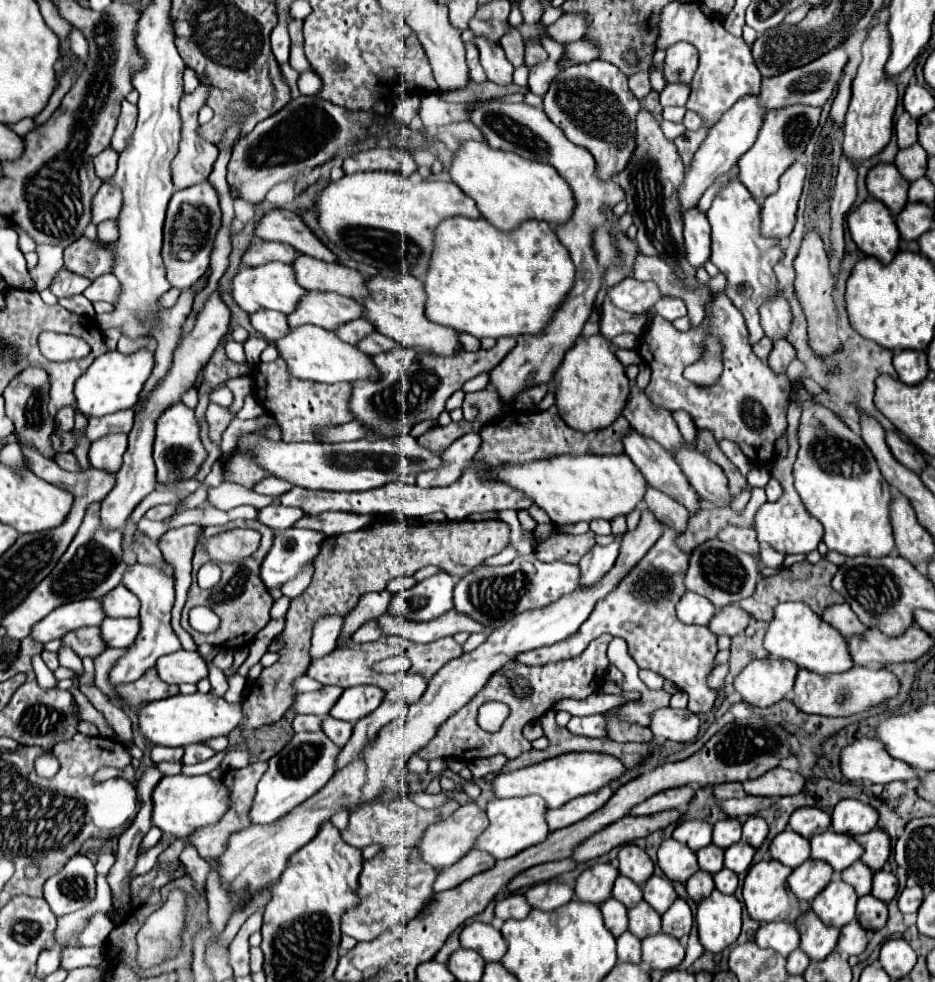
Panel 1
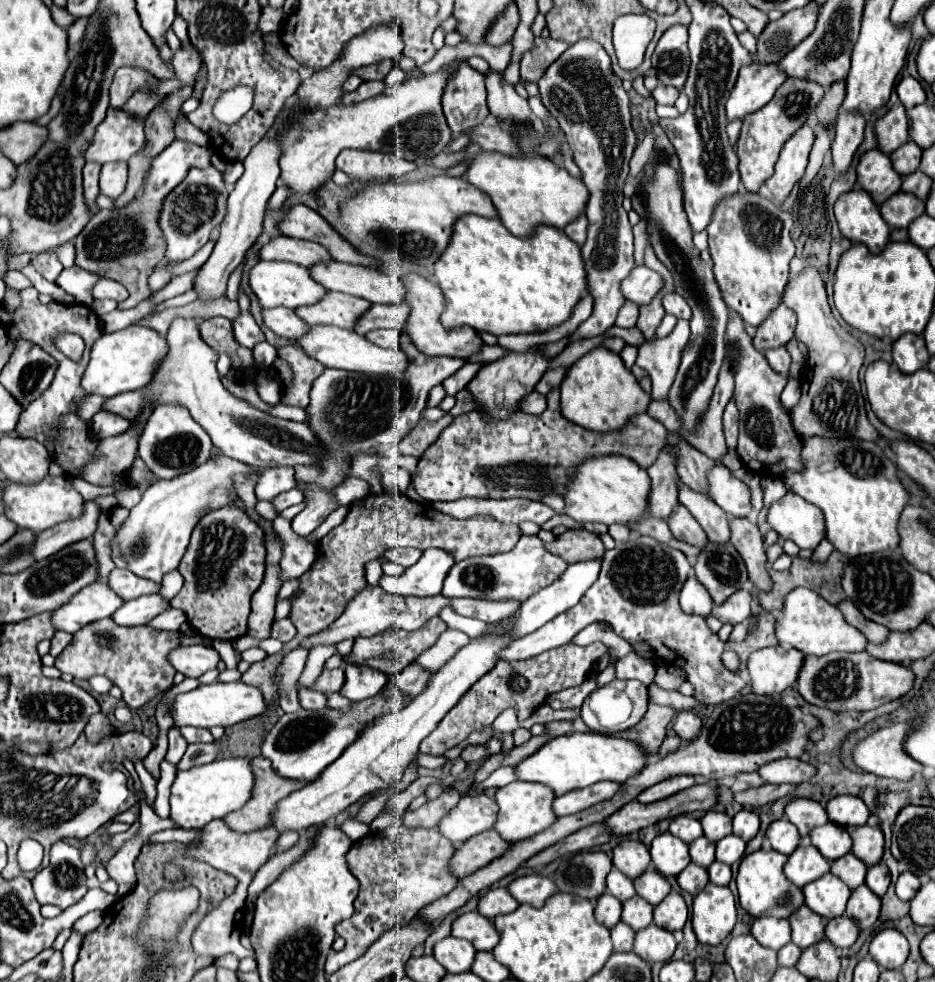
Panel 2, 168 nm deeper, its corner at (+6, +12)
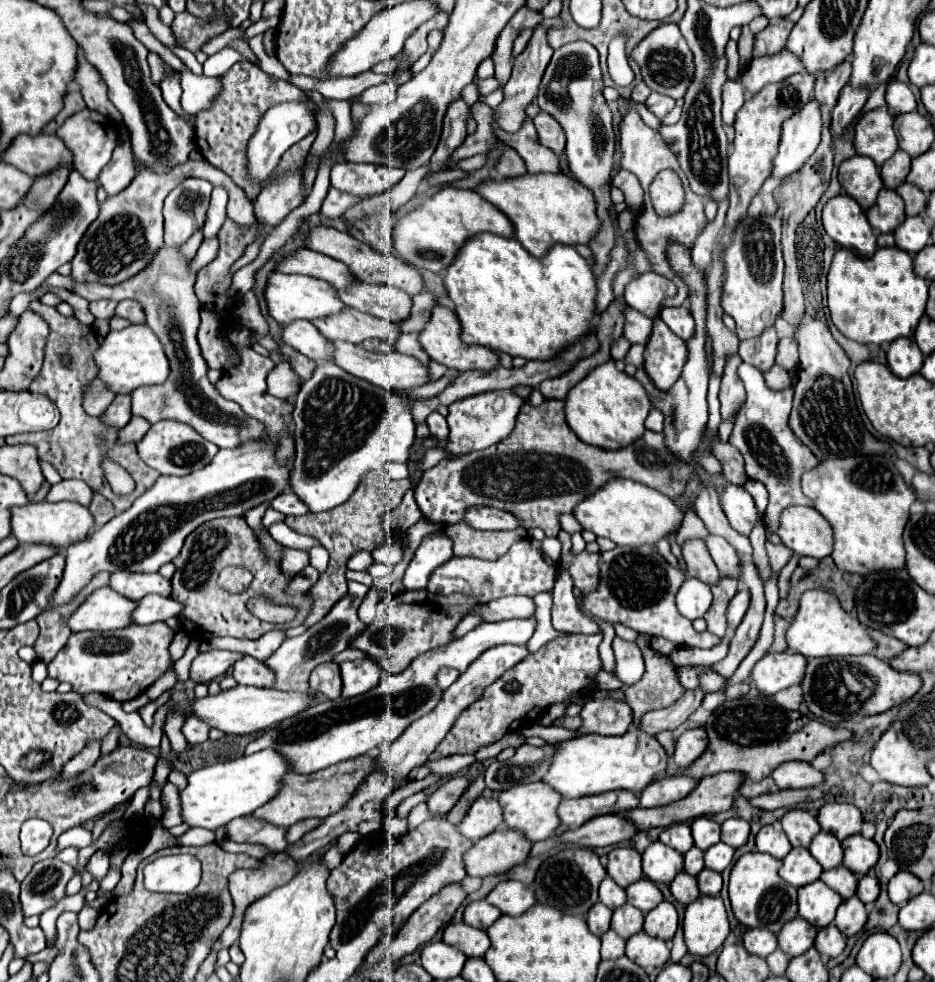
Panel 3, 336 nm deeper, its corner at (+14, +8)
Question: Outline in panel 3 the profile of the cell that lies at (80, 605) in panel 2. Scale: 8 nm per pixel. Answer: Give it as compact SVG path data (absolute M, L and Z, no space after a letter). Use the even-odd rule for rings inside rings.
M100 587L96 593L88 595L84 603L68 617L70 631L108 631L122 629L130 625L132 607L136 607L130 599L118 595L110 587Z

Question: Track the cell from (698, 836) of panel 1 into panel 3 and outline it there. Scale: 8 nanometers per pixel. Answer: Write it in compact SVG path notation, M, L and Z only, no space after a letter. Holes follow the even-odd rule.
M674 823L674 825L666 827L660 833L660 841L674 847L674 849L678 849L680 853L686 853L694 845L690 825L686 825L686 823Z

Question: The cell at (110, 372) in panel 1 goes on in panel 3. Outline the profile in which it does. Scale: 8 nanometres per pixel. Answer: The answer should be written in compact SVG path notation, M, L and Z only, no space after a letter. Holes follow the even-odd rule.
M130 325L120 331L110 331L94 353L98 379L116 395L128 395L142 385L158 385L168 377L168 359L156 335L146 325Z

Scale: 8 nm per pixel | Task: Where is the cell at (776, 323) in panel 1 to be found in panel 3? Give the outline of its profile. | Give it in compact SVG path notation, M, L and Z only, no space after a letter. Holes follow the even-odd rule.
M768 327L762 335L740 341L738 355L742 357L742 361L746 361L746 363L754 365L756 369L764 371L764 369L770 369L772 363L774 363L776 345L778 345L776 329Z

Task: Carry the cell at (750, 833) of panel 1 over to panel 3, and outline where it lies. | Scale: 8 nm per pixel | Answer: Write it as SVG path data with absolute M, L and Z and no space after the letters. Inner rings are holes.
M732 817L722 823L722 841L732 845L734 849L742 847L748 841L748 835L750 835L750 823L740 817Z

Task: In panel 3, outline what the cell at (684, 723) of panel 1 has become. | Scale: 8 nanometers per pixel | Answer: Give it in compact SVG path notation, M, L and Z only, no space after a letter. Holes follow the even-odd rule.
M688 729L684 731L678 741L676 741L676 749L674 749L674 763L678 767L690 765L696 757L700 757L700 753L706 749L708 739L704 729Z

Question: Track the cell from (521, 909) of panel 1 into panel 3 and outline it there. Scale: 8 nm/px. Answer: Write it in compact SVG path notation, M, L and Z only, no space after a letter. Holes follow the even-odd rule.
M486 899L480 901L472 901L466 909L464 909L464 921L472 927L478 929L488 929L498 917L500 917L500 909L496 909L492 903L488 903Z

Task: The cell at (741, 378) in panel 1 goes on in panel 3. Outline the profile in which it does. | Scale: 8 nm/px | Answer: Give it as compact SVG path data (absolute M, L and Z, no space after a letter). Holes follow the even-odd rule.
M748 363L738 367L738 377L742 379L748 399L744 407L736 415L736 429L732 429L730 445L734 445L746 463L746 475L750 479L758 479L766 485L770 493L770 503L766 507L768 531L774 533L778 529L778 515L782 509L790 505L812 505L800 491L800 477L804 471L816 467L816 457L802 441L788 429L788 415L792 409L792 389L772 391L766 387L764 377L758 369Z

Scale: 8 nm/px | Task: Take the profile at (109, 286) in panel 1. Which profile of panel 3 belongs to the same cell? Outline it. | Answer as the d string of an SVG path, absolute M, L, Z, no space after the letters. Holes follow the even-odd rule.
M108 299L92 301L92 303L90 303L90 311L92 311L92 315L98 317L98 319L110 319L110 317L114 315L112 303L114 303L114 301L108 301Z

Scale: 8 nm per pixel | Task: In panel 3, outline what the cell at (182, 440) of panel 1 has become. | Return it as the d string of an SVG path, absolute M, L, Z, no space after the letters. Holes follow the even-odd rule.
M170 419L154 423L148 429L148 433L136 443L136 449L138 449L140 459L148 467L156 469L160 475L188 475L188 473L208 465L208 461L218 451L216 445L212 445L210 441L200 437L192 427L188 427L180 421L170 421Z

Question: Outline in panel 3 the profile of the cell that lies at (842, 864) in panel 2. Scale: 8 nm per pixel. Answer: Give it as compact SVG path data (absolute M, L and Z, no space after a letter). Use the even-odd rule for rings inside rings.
M838 865L836 869L824 871L820 877L828 887L832 887L836 893L840 893L844 899L852 897L856 893L856 885L858 885L858 875L854 875L848 867Z

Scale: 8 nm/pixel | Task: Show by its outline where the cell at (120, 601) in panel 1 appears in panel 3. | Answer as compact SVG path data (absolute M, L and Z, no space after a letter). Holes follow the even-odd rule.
M116 571L110 575L110 587L132 599L138 601L144 595L158 593L162 597L168 597L172 587L170 581L164 579L160 573L128 573L128 571Z

